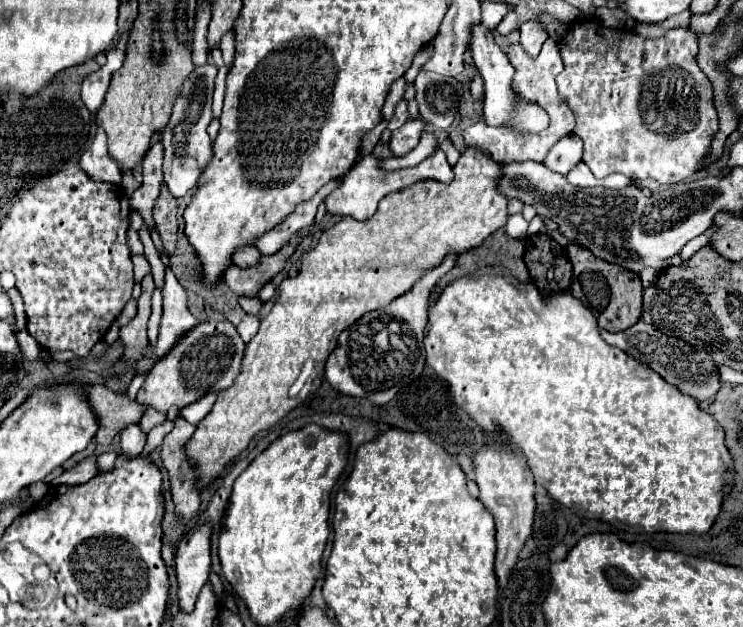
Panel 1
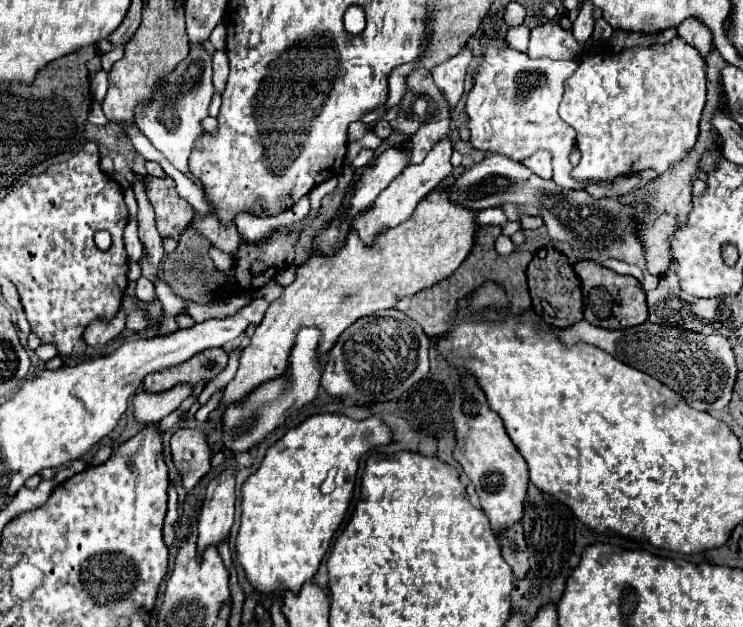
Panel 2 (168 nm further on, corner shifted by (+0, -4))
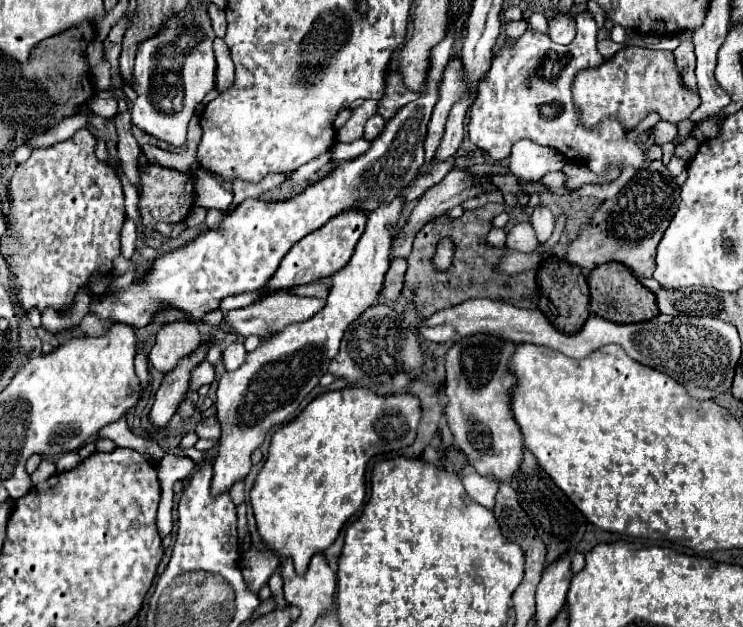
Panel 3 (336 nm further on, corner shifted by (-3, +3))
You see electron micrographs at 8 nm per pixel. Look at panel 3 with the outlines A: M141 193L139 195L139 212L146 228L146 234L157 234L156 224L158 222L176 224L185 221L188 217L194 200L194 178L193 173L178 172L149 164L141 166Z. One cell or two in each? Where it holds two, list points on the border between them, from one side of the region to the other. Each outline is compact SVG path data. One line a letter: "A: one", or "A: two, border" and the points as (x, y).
A: one

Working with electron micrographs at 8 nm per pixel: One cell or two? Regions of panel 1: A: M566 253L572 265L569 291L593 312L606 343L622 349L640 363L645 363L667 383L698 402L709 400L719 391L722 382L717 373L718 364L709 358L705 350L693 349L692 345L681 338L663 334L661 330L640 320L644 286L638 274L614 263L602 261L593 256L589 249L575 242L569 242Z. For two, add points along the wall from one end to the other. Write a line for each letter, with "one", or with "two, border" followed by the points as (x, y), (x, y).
A: two, border (640, 320), (616, 332), (606, 329), (601, 330)

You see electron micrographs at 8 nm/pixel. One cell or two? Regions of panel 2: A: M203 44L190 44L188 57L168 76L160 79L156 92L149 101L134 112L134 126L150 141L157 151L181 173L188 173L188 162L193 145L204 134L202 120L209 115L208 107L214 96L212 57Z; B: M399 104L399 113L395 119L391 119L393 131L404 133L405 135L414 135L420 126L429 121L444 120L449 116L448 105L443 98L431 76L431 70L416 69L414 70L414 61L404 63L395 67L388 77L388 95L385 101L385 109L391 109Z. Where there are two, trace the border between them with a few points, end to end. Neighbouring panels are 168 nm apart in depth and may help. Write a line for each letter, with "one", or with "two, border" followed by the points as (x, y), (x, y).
A: one
B: two, border (413, 70), (405, 77), (406, 88), (399, 103)

